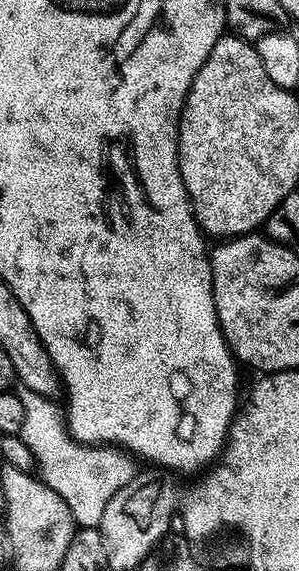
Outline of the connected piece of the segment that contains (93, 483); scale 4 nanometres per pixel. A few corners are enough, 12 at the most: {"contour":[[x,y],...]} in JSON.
{"contour":[[19,388],[40,480],[101,526],[136,476],[117,447],[81,445],[51,398]]}

